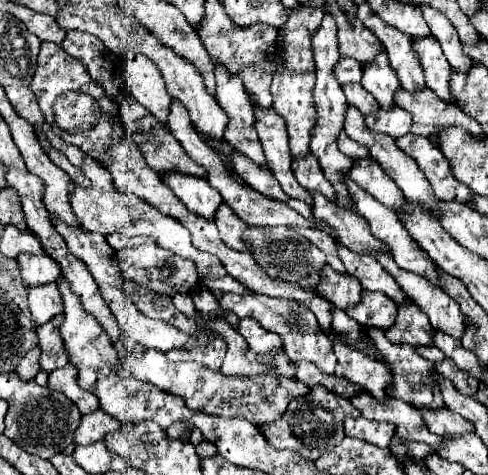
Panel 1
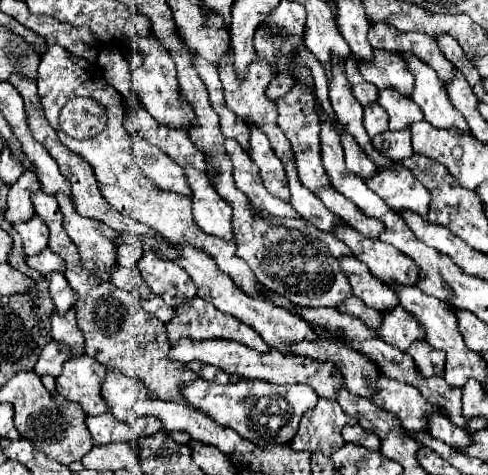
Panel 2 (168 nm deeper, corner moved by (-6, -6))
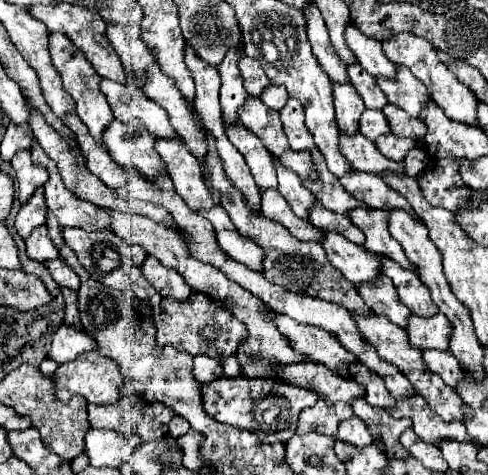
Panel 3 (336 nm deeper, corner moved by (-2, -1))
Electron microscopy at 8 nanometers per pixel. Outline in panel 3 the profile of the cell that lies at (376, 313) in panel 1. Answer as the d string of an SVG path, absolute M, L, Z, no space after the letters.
M411 314L407 324L407 334L409 334L411 346L415 348L447 350L453 334L453 326L445 314L435 314L431 318L421 318L417 314Z

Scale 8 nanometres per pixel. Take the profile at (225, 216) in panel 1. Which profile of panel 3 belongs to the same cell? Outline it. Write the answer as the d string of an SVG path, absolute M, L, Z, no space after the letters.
M155 138L155 150L163 158L169 176L177 188L177 194L191 210L215 206L211 192L203 184L201 166L197 158L183 146L183 142L171 142L169 138Z

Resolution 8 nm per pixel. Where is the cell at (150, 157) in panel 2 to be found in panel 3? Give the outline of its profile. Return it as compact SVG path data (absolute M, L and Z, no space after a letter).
M117 118L103 130L103 142L111 158L127 168L137 168L139 172L153 176L165 172L165 164L155 152L155 138L139 122L119 122Z

